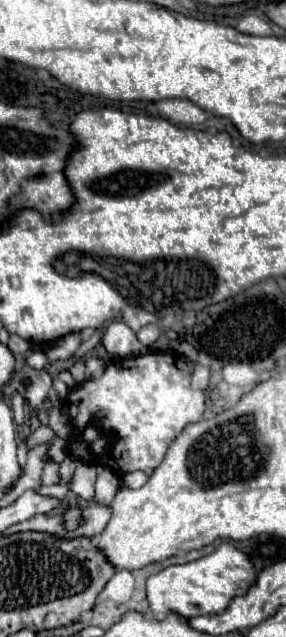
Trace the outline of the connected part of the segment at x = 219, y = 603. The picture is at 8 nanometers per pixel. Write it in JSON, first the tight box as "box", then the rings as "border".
{"box":[146,543,258,619],"border":[[[222,543],[214,553],[186,563],[186,565],[172,565],[164,571],[148,577],[146,582],[146,595],[150,611],[154,619],[166,619],[170,613],[180,617],[198,617],[210,613],[222,613],[234,597],[246,595],[248,589],[256,583],[258,569],[244,555],[230,543]]]}

